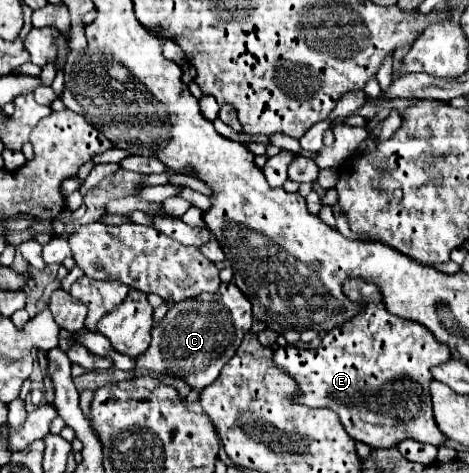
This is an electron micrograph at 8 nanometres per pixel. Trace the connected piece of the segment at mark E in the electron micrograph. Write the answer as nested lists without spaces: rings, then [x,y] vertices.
[[[345,281],[343,292],[352,301],[361,301],[365,304],[365,311],[359,313],[359,317],[353,317],[353,321],[347,321],[337,329],[325,333],[317,349],[303,351],[291,345],[277,347],[273,355],[275,365],[283,367],[297,381],[301,389],[307,389],[307,395],[311,397],[301,395],[299,397],[301,403],[311,407],[333,409],[339,415],[351,439],[373,445],[373,449],[391,447],[403,439],[417,439],[421,443],[431,443],[439,447],[445,437],[439,433],[435,419],[431,417],[429,383],[433,377],[429,369],[451,357],[447,345],[435,341],[435,337],[431,337],[431,331],[427,331],[427,327],[387,313],[376,285],[365,281]]]

